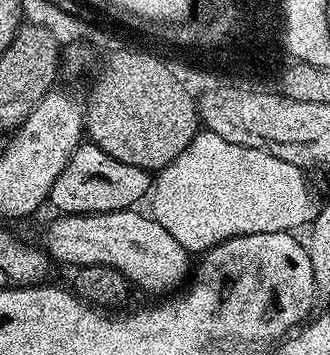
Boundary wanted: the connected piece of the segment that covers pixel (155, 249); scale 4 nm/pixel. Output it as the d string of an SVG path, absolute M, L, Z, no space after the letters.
M143 211L92 212L86 216L58 215L45 228L44 251L61 266L106 264L123 274L134 289L169 294L186 283L191 272L190 253Z

